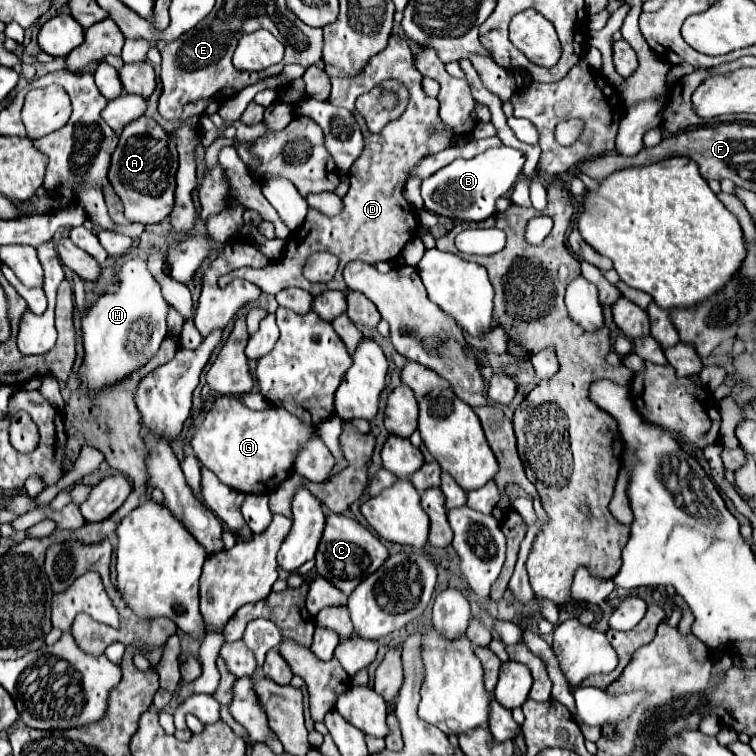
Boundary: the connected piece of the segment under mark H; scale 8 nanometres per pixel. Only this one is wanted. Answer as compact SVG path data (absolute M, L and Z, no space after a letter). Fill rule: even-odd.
M132 258L126 260L118 272L116 278L120 282L116 292L108 292L100 296L98 300L88 307L88 312L82 318L82 340L84 340L84 364L80 368L80 382L86 392L100 390L104 386L110 386L112 382L118 382L126 378L130 372L136 368L144 366L160 348L160 342L166 338L168 328L166 328L166 316L170 310L170 304L162 296L160 282L150 274L146 260L142 258Z

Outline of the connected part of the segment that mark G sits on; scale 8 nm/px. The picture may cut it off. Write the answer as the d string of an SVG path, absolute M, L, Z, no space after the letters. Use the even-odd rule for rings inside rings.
M234 396L214 398L212 408L204 412L202 422L190 438L190 446L202 466L212 470L220 482L244 494L268 494L274 480L278 488L292 474L296 450L308 438L308 430L300 426L298 418L274 406L258 412L250 410Z

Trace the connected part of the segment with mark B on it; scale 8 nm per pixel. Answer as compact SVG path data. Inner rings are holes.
M510 146L490 148L470 160L458 158L444 170L432 174L432 178L422 180L424 208L452 220L482 222L496 212L496 200L512 190L512 186L518 180L518 174L522 172L524 162L526 162L524 152Z

